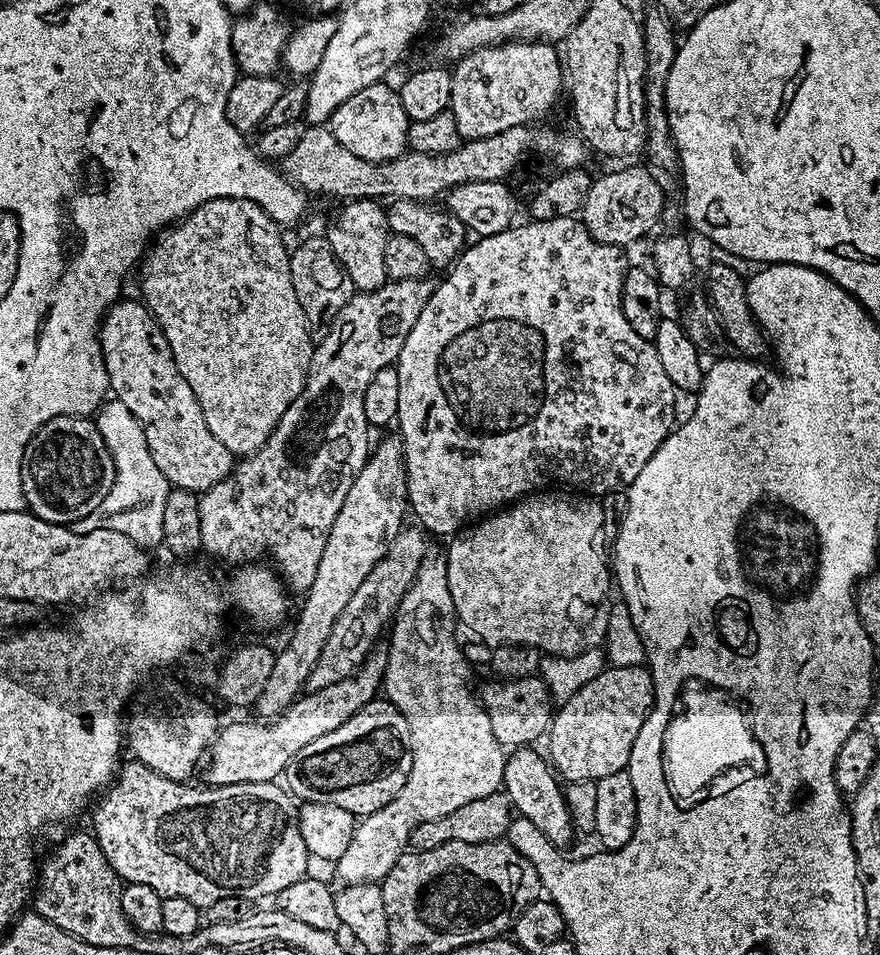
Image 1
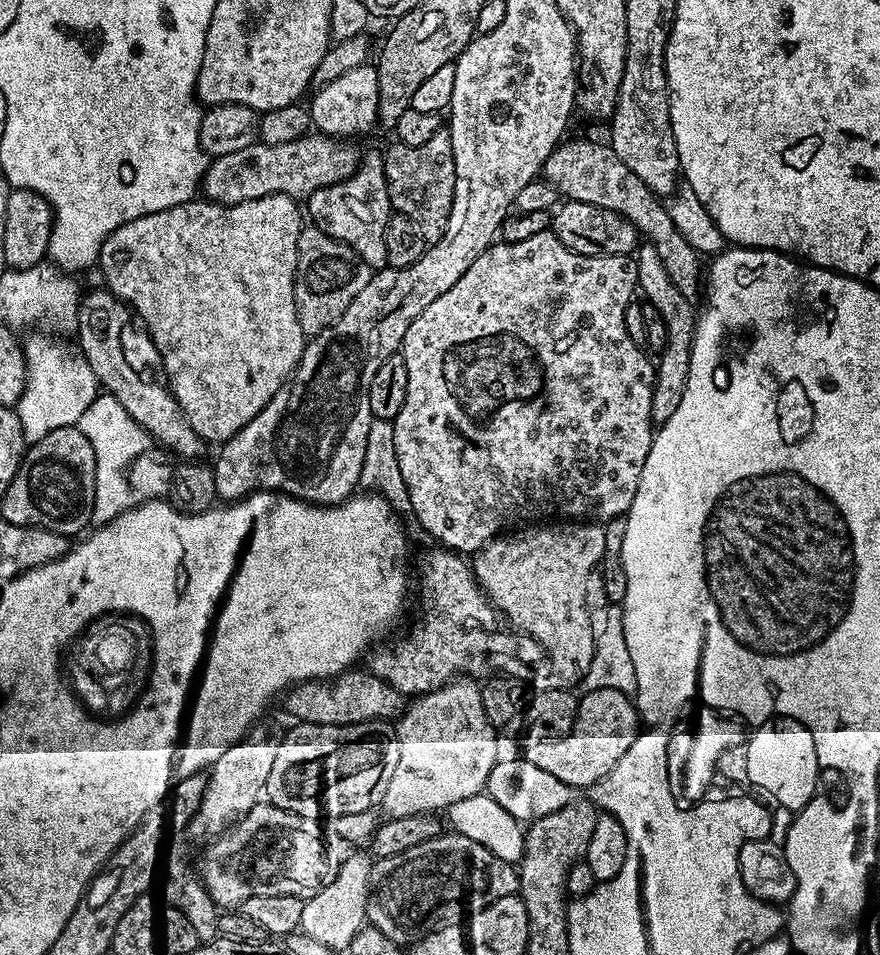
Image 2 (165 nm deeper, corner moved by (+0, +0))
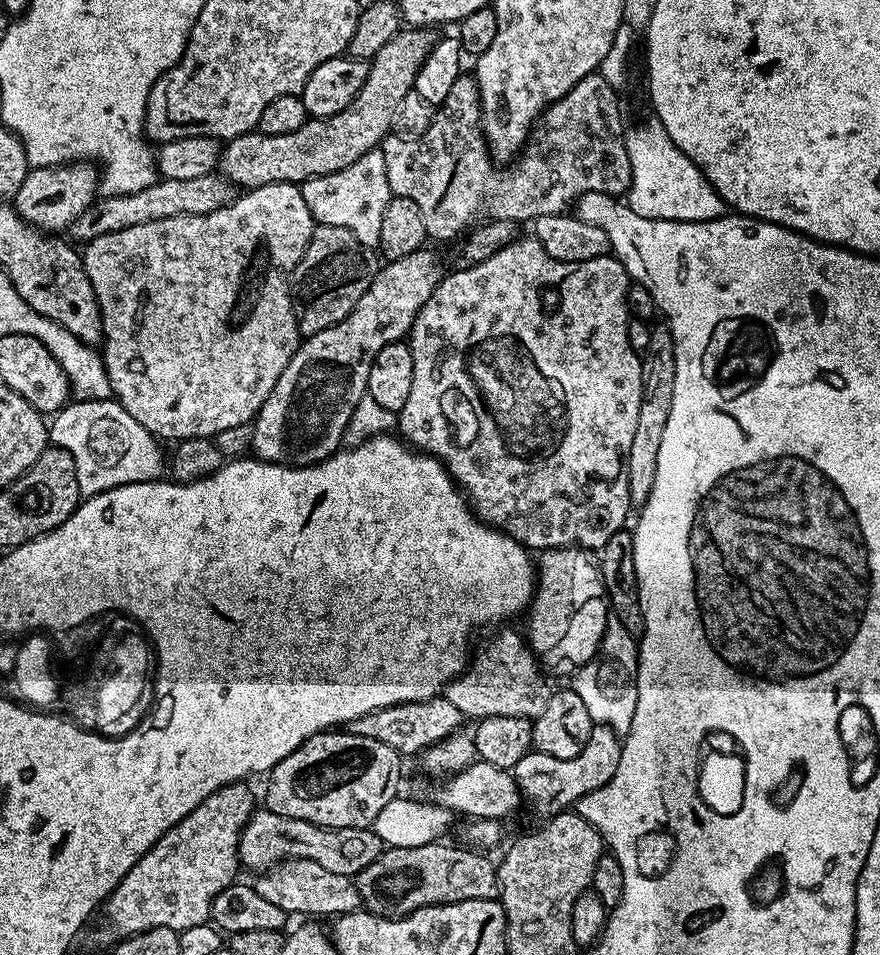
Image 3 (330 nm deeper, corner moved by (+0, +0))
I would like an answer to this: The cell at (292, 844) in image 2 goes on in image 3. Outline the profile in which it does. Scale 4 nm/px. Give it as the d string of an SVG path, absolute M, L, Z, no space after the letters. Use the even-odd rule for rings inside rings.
M281 860L279 864L257 876L260 877L254 880L254 887L258 894L262 894L262 898L269 902L274 902L274 906L278 906L286 914L292 915L293 912L296 916L304 916L300 918L335 918L361 907L360 892L356 889L353 877L333 874L313 860Z

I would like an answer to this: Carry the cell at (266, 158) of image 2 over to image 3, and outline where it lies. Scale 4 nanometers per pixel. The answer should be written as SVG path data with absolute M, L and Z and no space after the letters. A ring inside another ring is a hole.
M216 172L202 174L202 178L170 178L169 180L157 178L153 184L146 186L146 190L121 196L101 195L93 200L89 208L82 210L82 214L74 218L70 236L73 236L71 236L73 241L87 242L94 238L102 238L102 234L114 234L114 230L142 226L145 222L158 222L162 218L214 214L214 210L222 210L232 203L237 195L236 185Z

